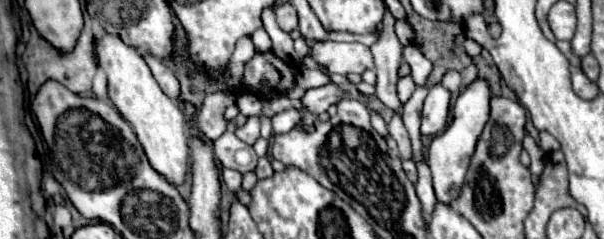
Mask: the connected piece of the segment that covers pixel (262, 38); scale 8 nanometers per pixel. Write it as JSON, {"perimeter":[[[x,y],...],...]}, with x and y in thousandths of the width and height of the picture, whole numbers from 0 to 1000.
{"perimeter":[[[435,113],[424,126],[416,155],[427,213],[442,213],[449,205],[449,163]]]}

